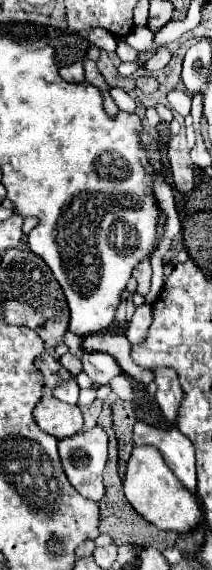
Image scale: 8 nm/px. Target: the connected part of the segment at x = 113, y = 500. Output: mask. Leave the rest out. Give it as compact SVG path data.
M105 399L105 405L103 405L103 411L99 415L99 421L97 425L103 427L109 435L109 459L107 459L107 465L105 465L105 473L103 473L103 481L105 481L105 497L99 501L99 509L101 509L101 521L99 521L99 531L101 533L107 533L115 539L115 545L135 545L135 547L161 547L161 551L169 549L169 547L175 547L177 543L177 533L175 531L159 531L157 527L153 527L151 523L147 523L131 505L129 501L125 499L123 495L123 483L117 475L117 439L115 439L115 433L111 429L111 405L113 401L111 399Z

